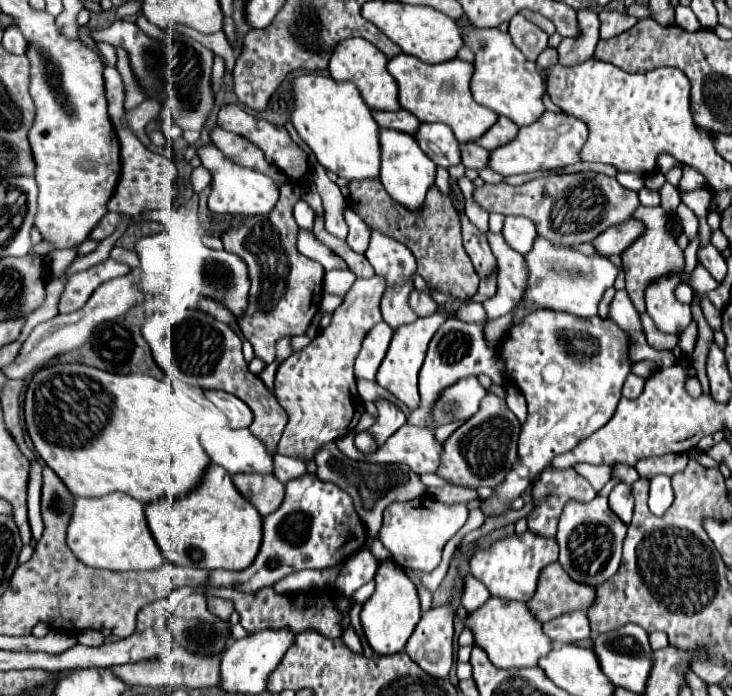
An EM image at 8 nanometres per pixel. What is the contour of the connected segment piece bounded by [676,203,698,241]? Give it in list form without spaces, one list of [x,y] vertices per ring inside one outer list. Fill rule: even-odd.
[[[683,203],[678,206],[676,214],[682,220],[684,234],[686,234],[689,241],[691,241],[698,232],[698,219],[696,215]]]

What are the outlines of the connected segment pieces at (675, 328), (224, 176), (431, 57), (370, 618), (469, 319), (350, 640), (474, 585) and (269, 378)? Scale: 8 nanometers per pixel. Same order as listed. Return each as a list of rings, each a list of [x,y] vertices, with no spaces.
[[[666,275],[662,279],[656,279],[656,283],[650,283],[646,287],[646,313],[654,319],[656,327],[662,333],[682,333],[690,321],[690,305],[678,303],[674,295],[674,287],[678,287],[680,275]]]
[[[202,145],[196,149],[196,155],[202,163],[212,173],[212,191],[208,197],[208,209],[212,213],[228,213],[228,215],[268,215],[272,207],[278,201],[278,187],[276,183],[266,177],[264,173],[258,173],[254,169],[242,167],[234,163],[230,157],[226,157],[216,145]]]
[[[368,1],[362,7],[362,15],[384,35],[388,35],[388,39],[394,41],[402,49],[402,53],[418,57],[420,61],[426,61],[430,65],[454,59],[458,49],[462,47],[460,29],[454,19],[426,5],[406,5],[400,1]]]
[[[384,561],[376,573],[376,589],[370,599],[362,605],[360,623],[364,635],[378,655],[392,655],[404,649],[416,623],[420,621],[420,601],[412,581],[404,575],[404,569],[394,561]]]
[[[470,303],[470,305],[462,305],[462,311],[456,313],[458,319],[466,321],[466,323],[478,323],[480,319],[484,319],[484,307],[482,305],[476,305],[476,303]]]
[[[348,627],[344,633],[342,633],[342,641],[350,647],[350,651],[354,653],[362,653],[362,645],[360,645],[360,639],[356,635],[356,631],[352,627]]]
[[[472,575],[464,577],[464,587],[462,587],[462,605],[466,611],[476,611],[478,607],[482,607],[488,601],[490,593],[486,591],[486,587],[474,579]]]
[[[274,361],[270,367],[264,367],[264,371],[260,373],[260,379],[264,381],[264,385],[268,387],[268,391],[270,391],[272,395],[274,395],[274,389],[272,389],[272,387],[274,387],[274,373],[276,373],[276,369],[278,369],[278,363]]]

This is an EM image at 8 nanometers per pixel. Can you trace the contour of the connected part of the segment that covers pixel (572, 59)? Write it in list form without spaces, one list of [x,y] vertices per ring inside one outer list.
[[[578,9],[580,34],[576,38],[564,38],[557,47],[558,62],[563,66],[573,66],[592,57],[598,43],[600,21],[590,9]]]

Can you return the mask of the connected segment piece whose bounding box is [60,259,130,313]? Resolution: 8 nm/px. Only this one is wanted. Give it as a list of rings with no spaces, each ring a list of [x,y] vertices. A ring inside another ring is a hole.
[[[106,259],[86,271],[74,273],[66,279],[66,287],[62,291],[60,297],[60,313],[74,313],[78,311],[94,293],[94,289],[98,289],[102,283],[120,277],[120,275],[128,275],[130,267],[126,263],[114,261],[114,259]]]

